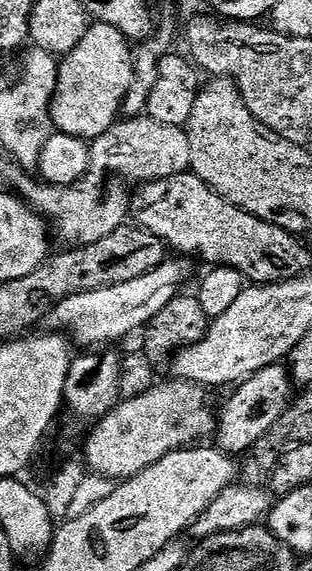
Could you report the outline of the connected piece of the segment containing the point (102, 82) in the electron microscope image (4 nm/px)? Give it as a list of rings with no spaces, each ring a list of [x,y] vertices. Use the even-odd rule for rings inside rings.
[[[93,22],[82,37],[82,41],[78,41],[78,45],[74,45],[74,49],[70,49],[70,53],[59,60],[60,72],[52,98],[53,128],[59,134],[89,141],[102,137],[102,133],[106,133],[106,129],[110,129],[117,123],[121,114],[124,98],[134,78],[132,74],[133,58],[134,51],[130,46],[130,41],[121,31],[114,29],[114,25]]]

